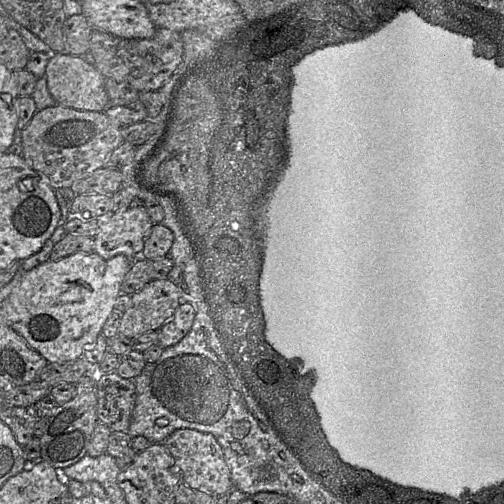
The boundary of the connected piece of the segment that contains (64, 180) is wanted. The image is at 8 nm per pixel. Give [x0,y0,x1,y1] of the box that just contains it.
[22,104,124,189]

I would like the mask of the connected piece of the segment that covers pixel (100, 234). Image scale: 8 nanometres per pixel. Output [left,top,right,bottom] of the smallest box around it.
[94,205,153,260]

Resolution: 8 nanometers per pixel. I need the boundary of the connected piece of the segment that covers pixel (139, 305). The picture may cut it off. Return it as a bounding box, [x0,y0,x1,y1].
[118,277,181,338]

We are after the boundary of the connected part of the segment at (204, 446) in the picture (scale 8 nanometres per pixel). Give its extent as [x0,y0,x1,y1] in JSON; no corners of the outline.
[163,428,234,495]

